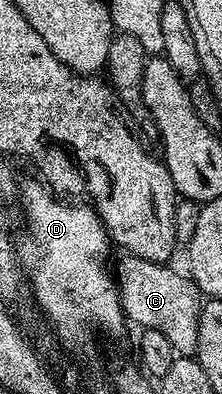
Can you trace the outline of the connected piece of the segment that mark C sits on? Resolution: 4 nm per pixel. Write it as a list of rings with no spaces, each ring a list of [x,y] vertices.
[[[123,256],[117,270],[117,285],[119,299],[123,305],[124,315],[136,322],[136,327],[145,330],[156,330],[169,339],[173,344],[176,355],[194,355],[197,348],[197,330],[199,328],[199,313],[203,307],[204,299],[201,297],[199,287],[191,281],[190,277],[170,270],[170,265],[161,262],[150,262],[130,256]]]

